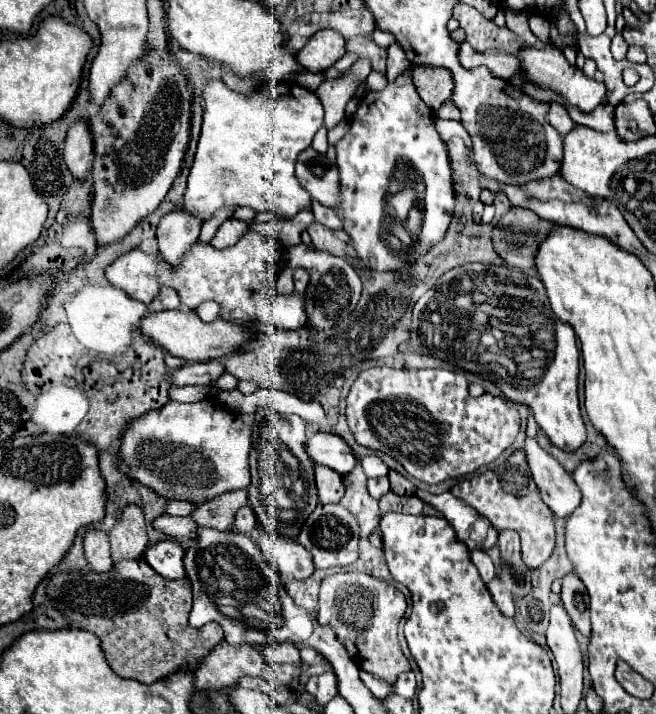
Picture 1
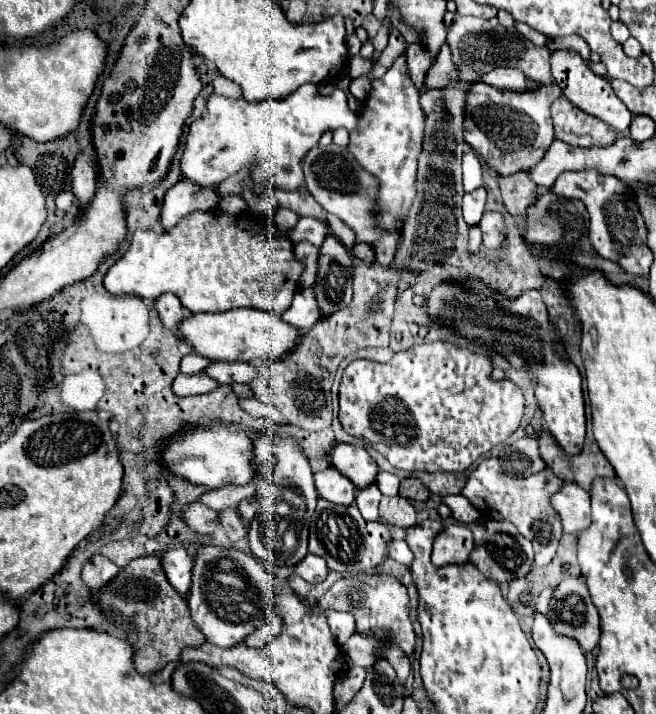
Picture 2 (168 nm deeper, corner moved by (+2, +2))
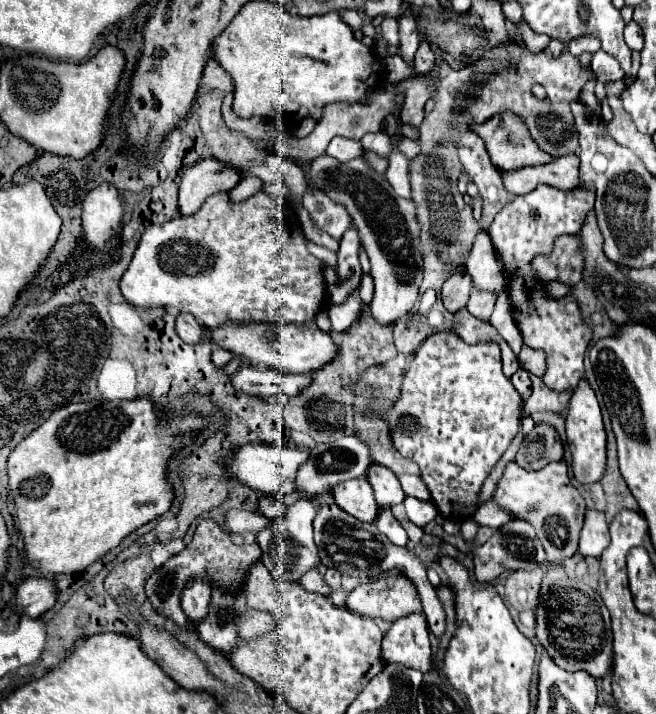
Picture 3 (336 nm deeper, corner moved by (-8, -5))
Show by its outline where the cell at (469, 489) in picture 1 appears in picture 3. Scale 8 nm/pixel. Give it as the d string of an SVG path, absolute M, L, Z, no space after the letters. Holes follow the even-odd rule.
M564 460L550 462L536 472L528 472L516 462L510 462L498 482L494 500L536 528L536 534L546 550L548 562L564 562L566 558L576 554L580 530L586 516L586 502L572 486Z

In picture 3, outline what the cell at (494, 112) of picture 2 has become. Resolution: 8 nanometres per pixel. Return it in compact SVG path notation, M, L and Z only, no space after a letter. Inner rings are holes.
M504 112L500 116L492 116L490 120L486 120L482 124L472 124L472 126L474 126L472 130L484 140L486 152L490 154L490 160L498 168L518 170L524 166L540 166L540 164L552 162L552 156L548 156L546 152L536 148L536 142L532 140L532 136L528 136L528 128L524 128L524 122L516 116L512 116L510 112L508 114Z

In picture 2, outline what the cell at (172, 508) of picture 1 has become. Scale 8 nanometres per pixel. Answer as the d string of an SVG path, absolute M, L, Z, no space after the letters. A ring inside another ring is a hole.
M248 483L248 485L242 485L242 487L234 487L234 485L228 485L228 487L222 487L222 489L214 489L214 491L208 491L204 495L198 497L198 501L210 509L226 509L226 507L232 507L236 509L236 505L242 501L242 499L250 499L254 497L256 493L256 483Z

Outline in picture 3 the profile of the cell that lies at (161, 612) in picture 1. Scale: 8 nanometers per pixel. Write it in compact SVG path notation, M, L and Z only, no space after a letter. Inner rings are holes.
M202 520L194 532L192 542L172 558L166 560L162 568L158 568L146 582L146 596L152 602L154 610L162 616L168 616L178 626L187 629L189 620L181 608L180 596L184 586L192 580L216 580L216 586L224 586L228 590L242 588L246 584L246 576L252 564L256 564L262 556L262 550L258 544L250 546L234 546L230 536L214 522L214 520Z

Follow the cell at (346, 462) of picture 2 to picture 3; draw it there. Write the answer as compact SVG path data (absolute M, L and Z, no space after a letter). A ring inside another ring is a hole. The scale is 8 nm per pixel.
M374 464L368 472L368 482L372 484L374 494L376 494L376 502L382 508L390 508L394 504L400 504L406 498L398 476L392 470L388 470L386 466Z

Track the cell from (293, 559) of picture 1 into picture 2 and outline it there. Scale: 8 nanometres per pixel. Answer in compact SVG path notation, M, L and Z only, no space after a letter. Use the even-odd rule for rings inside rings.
M308 553L298 565L294 565L292 571L294 571L296 575L304 577L304 579L310 581L310 583L320 583L320 581L324 581L324 577L326 577L326 573L328 573L326 561L322 561L322 557L312 555L312 553Z

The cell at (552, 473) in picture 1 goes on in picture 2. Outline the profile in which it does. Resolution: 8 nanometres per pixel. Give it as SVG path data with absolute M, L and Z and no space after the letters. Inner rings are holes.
M564 481L560 491L552 495L550 503L560 515L566 533L578 533L590 525L590 495L580 485Z

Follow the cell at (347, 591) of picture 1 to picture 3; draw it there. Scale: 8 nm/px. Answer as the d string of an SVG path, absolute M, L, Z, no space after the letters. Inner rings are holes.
M382 576L374 582L360 584L348 594L348 610L388 622L420 608L416 586L406 576Z

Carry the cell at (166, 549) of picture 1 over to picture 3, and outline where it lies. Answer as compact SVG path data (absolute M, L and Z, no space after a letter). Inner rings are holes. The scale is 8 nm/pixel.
M192 582L184 588L182 592L182 610L188 616L190 622L198 624L208 616L208 606L210 606L210 584L204 582Z

